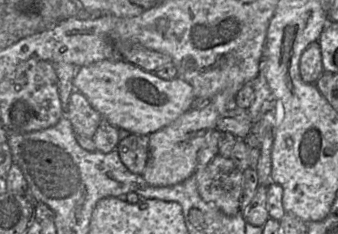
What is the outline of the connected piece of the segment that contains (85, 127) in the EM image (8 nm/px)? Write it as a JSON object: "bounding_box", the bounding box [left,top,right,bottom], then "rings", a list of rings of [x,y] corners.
{"bounding_box":[66,89,103,139],"rings":[[[75,89],[70,95],[66,117],[69,119],[76,135],[91,139],[103,118],[92,107],[87,98]]]}

